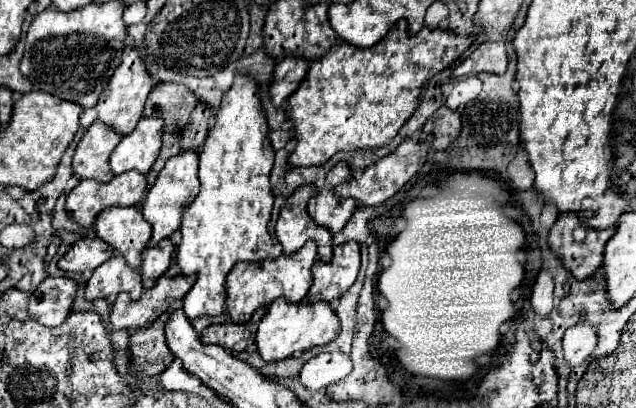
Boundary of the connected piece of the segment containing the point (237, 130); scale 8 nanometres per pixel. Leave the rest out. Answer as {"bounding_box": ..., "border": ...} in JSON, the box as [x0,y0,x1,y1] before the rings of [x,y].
{"bounding_box":[178,73,274,321],"border":[[[236,73],[200,151],[200,193],[182,213],[178,267],[182,275],[196,275],[194,287],[182,299],[182,309],[190,321],[200,315],[220,315],[224,311],[226,277],[236,263],[262,261],[270,255],[274,243],[268,233],[274,203],[270,185],[274,149],[268,133],[258,83],[250,75]]]}

